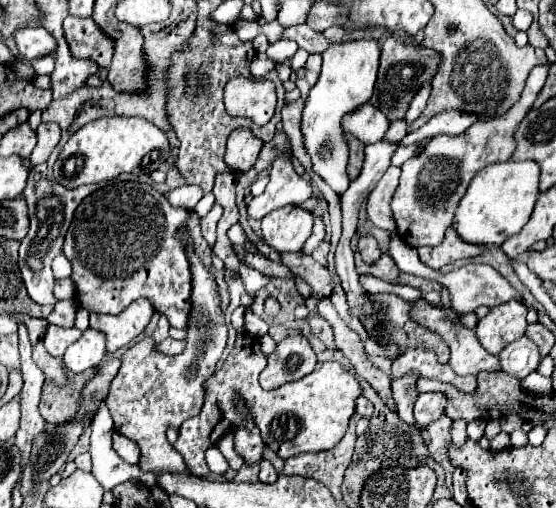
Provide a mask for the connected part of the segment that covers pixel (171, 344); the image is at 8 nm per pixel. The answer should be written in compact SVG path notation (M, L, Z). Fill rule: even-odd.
M167 338L167 340L163 340L161 344L157 344L155 348L157 348L159 352L163 352L163 354L173 356L173 354L179 354L179 352L185 350L185 342L183 342L183 340L175 340L175 338Z

